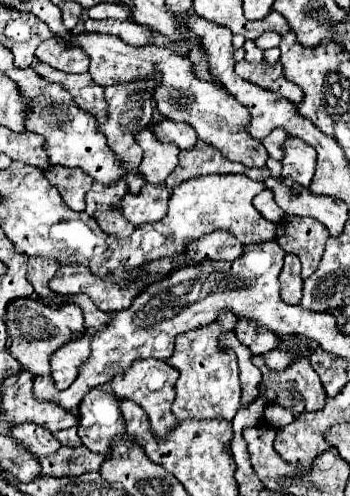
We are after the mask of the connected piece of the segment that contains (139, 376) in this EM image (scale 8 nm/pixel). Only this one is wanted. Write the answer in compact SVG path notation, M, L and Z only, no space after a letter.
M136 359L136 363L132 363L132 367L120 375L116 375L116 379L112 379L112 391L116 397L126 397L132 399L134 403L138 403L148 415L150 415L150 427L152 433L156 437L164 437L172 431L172 427L176 425L176 417L172 415L172 399L176 397L174 393L174 385L178 379L178 371L174 367L170 367L164 361L158 359Z

